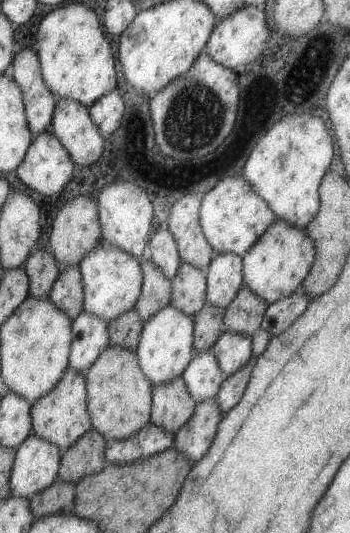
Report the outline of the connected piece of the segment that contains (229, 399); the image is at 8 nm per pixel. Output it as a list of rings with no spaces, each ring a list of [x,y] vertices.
[[[255,354],[248,360],[245,366],[239,367],[233,374],[230,374],[221,383],[216,400],[220,409],[225,414],[231,407],[234,407],[243,398],[246,386],[248,385],[253,367],[256,363]]]

